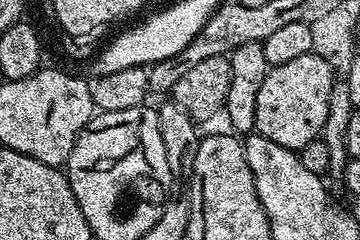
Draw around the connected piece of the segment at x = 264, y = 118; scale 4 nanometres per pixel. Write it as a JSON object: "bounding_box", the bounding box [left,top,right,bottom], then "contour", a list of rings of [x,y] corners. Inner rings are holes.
{"bounding_box":[255,53,333,151],"contour":[[[314,53],[271,67],[258,92],[255,133],[274,140],[274,144],[282,144],[282,148],[300,151],[310,140],[321,137],[333,85],[330,64]]]}

